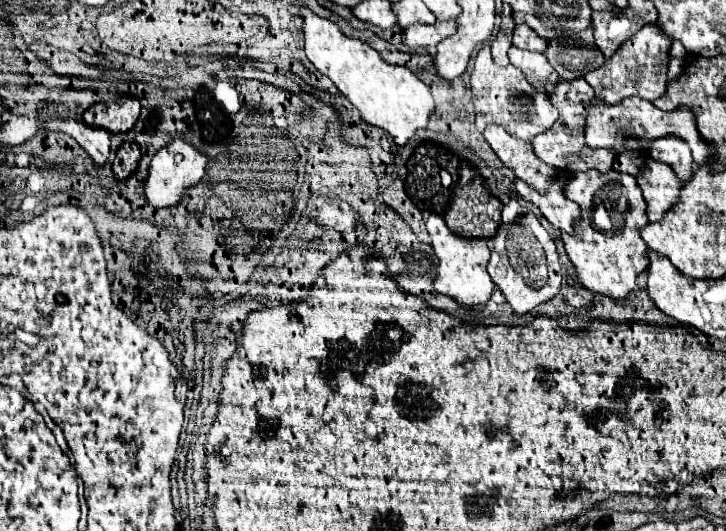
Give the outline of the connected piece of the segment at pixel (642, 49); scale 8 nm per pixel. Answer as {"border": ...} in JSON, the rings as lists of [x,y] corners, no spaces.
{"border":[[[659,25],[643,27],[639,33],[629,37],[629,41],[625,41],[611,59],[605,59],[605,63],[599,69],[589,71],[589,75],[585,75],[583,79],[593,87],[595,97],[605,99],[607,103],[617,103],[617,99],[631,97],[631,95],[643,97],[647,101],[655,101],[667,89],[669,45],[671,41],[661,31]]]}

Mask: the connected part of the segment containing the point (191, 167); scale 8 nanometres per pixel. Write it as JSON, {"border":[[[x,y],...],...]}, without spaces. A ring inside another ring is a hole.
{"border":[[[175,139],[171,145],[163,147],[161,151],[155,153],[155,157],[149,163],[149,177],[145,183],[145,197],[147,203],[155,209],[163,209],[163,207],[173,207],[179,205],[183,199],[185,189],[195,187],[203,175],[205,175],[205,165],[207,165],[207,157],[201,155],[193,145],[189,145],[183,139]]]}

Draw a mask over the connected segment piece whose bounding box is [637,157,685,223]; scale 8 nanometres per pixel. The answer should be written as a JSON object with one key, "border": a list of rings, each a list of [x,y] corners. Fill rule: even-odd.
{"border":[[[647,157],[637,173],[637,185],[641,187],[647,201],[647,217],[651,223],[655,223],[669,207],[673,207],[685,183],[673,175],[671,167],[665,167],[665,163]]]}

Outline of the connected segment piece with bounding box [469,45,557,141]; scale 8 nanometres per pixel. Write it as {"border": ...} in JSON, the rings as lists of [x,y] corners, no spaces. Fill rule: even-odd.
{"border":[[[483,45],[479,49],[469,83],[475,105],[475,127],[479,131],[483,131],[489,123],[495,123],[501,125],[513,137],[529,141],[533,137],[533,129],[537,129],[537,123],[539,123],[539,133],[545,133],[557,121],[557,109],[549,105],[547,95],[529,87],[527,79],[517,69],[511,71],[511,65],[507,65],[505,69],[497,67],[491,59],[489,45]]]}

